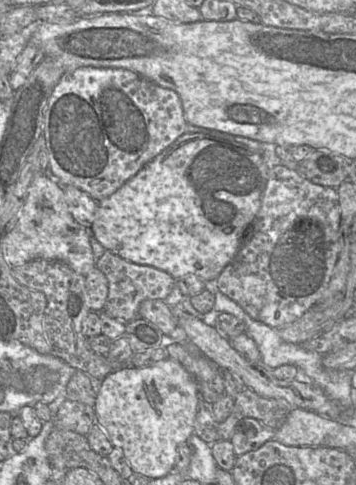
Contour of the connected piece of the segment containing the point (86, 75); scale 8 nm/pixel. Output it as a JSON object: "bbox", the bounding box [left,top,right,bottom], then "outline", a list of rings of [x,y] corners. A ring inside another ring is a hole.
{"bbox":[44,67,189,201],"outline":[[[80,67],[64,74],[44,112],[48,172],[60,185],[71,185],[102,201],[123,187],[144,166],[162,153],[189,124],[178,94],[126,69]]]}

